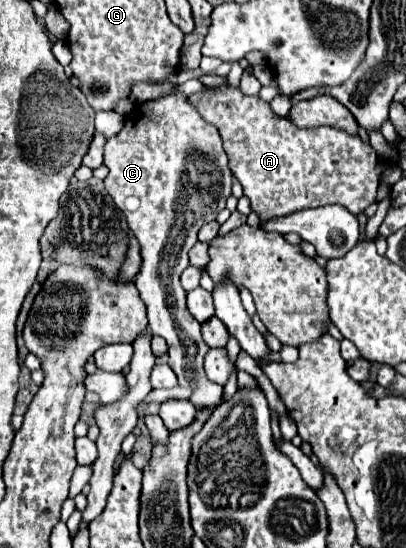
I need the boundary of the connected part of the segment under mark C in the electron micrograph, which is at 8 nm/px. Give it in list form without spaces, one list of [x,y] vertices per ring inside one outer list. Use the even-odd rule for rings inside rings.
[[[170,94],[134,106],[122,132],[106,142],[104,164],[110,170],[104,180],[106,192],[124,212],[140,242],[142,266],[134,284],[146,304],[148,328],[166,340],[168,366],[176,372],[178,384],[192,390],[188,400],[196,408],[216,408],[222,402],[222,386],[208,380],[204,372],[204,356],[210,348],[200,336],[200,324],[186,308],[180,274],[190,264],[188,252],[198,240],[198,230],[216,220],[230,194],[230,168],[218,130],[186,102],[184,94]],[[194,152],[202,154],[206,162],[186,166]]]

